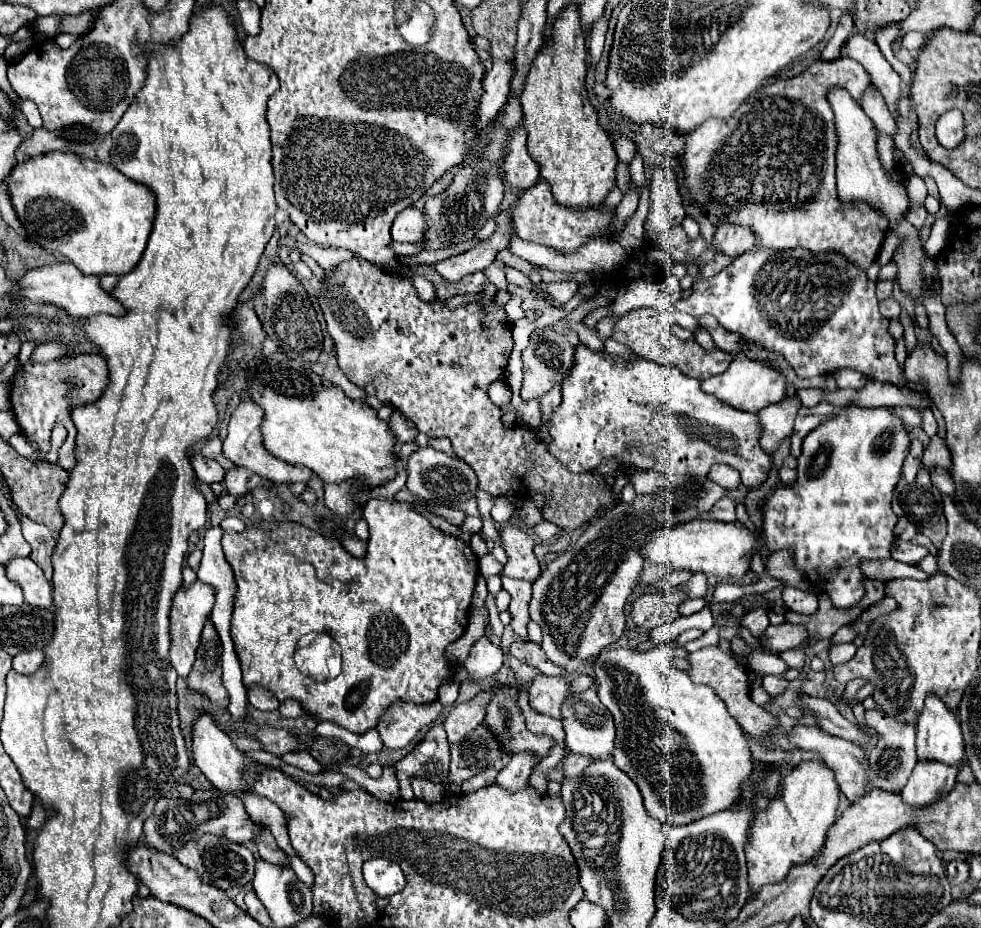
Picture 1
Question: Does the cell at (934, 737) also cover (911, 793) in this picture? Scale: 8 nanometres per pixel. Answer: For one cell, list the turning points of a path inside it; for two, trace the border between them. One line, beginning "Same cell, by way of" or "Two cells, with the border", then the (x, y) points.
Two cells, with the border (918, 760), (940, 761), (943, 762), (945, 765), (955, 765), (955, 767), (959, 768)

